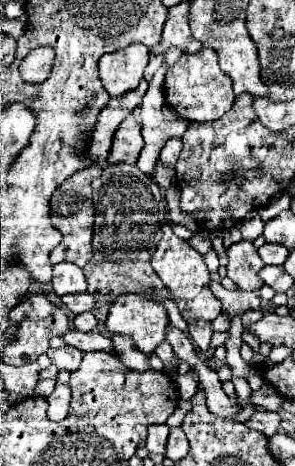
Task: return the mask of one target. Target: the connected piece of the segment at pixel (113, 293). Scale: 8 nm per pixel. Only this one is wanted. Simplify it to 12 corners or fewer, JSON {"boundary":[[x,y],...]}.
{"boundary":[[136,164],[92,182],[92,314],[130,292],[170,298],[150,266],[164,190]]}

